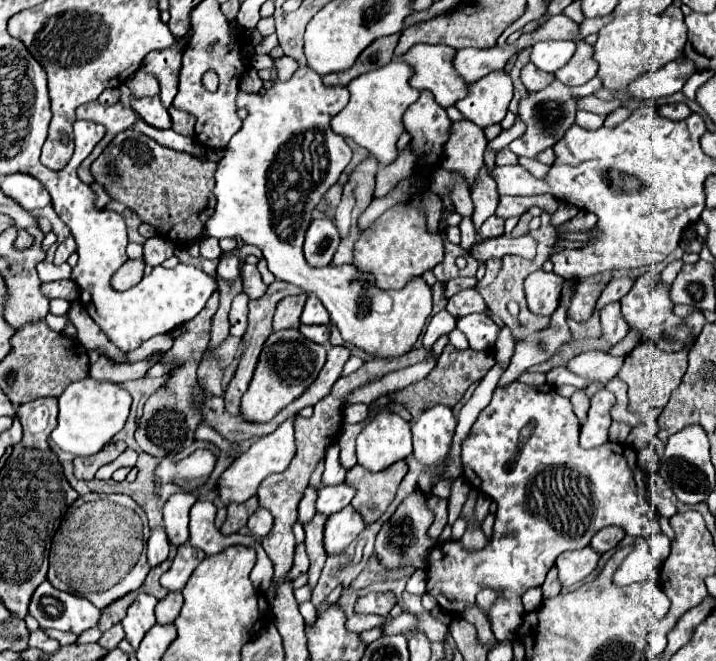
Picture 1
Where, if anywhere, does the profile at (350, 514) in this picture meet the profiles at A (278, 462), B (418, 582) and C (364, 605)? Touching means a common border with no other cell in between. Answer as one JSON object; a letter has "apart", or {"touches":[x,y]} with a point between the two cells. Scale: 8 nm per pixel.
{"A":"apart","B":"apart","C":"apart"}

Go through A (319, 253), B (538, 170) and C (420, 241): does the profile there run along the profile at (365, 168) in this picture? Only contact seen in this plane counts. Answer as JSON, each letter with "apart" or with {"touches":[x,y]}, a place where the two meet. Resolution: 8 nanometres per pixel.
{"A":{"touches":[339,237]},"B":"apart","C":{"touches":[353,247]}}

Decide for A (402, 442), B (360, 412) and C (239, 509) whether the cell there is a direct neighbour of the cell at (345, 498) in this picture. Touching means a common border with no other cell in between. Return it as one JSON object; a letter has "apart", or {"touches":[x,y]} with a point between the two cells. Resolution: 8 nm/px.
{"A":"apart","B":"apart","C":"apart"}

